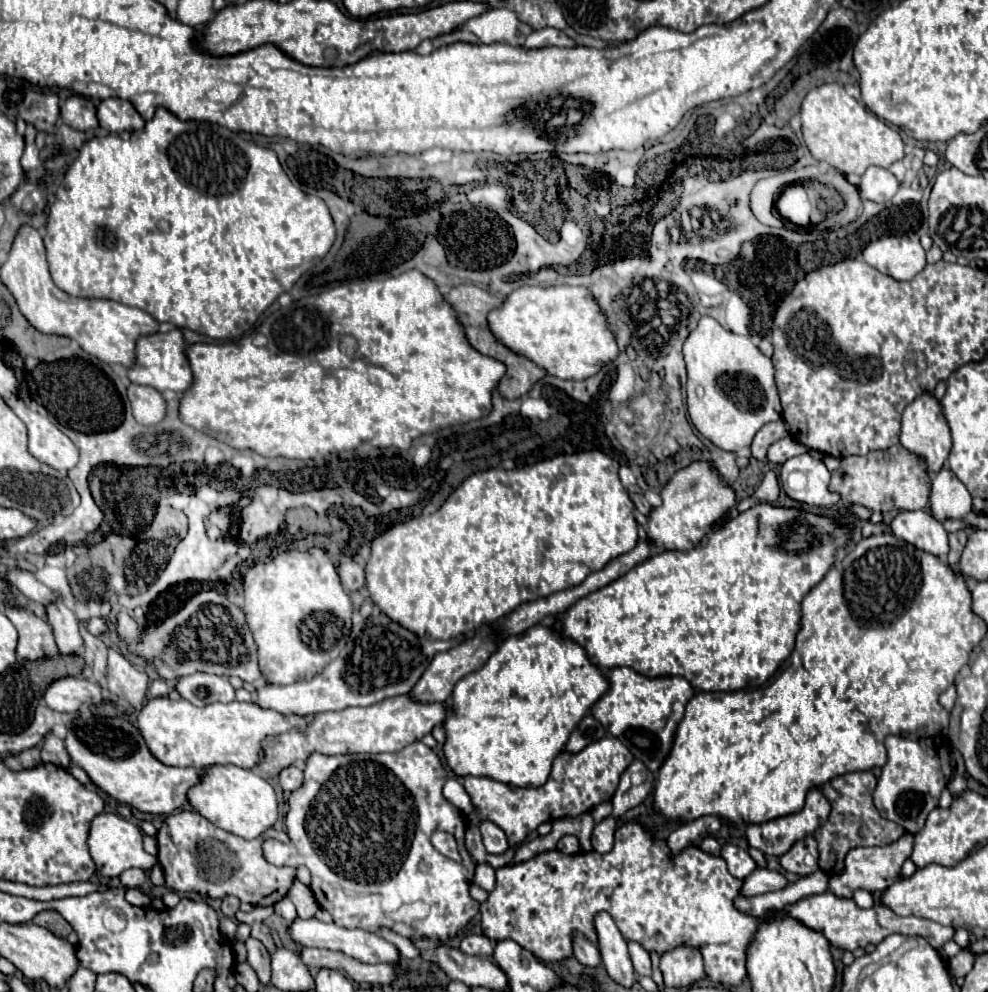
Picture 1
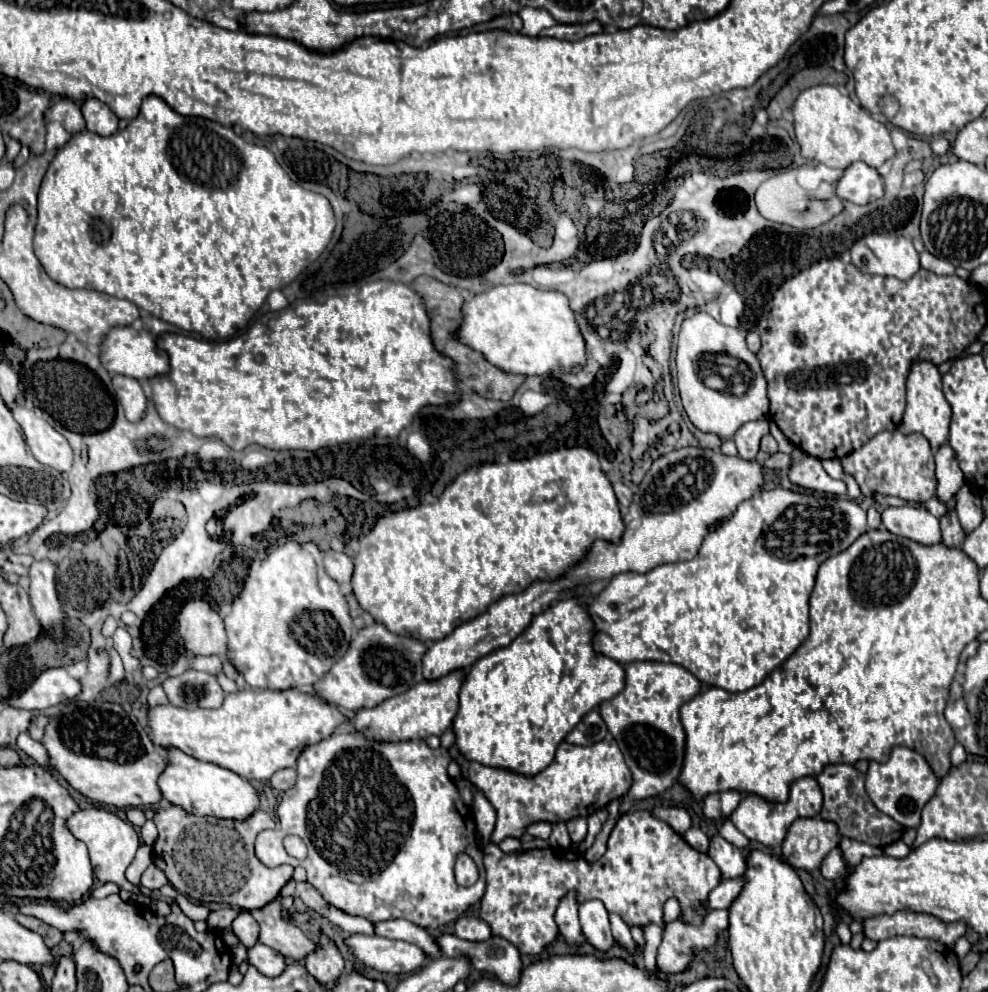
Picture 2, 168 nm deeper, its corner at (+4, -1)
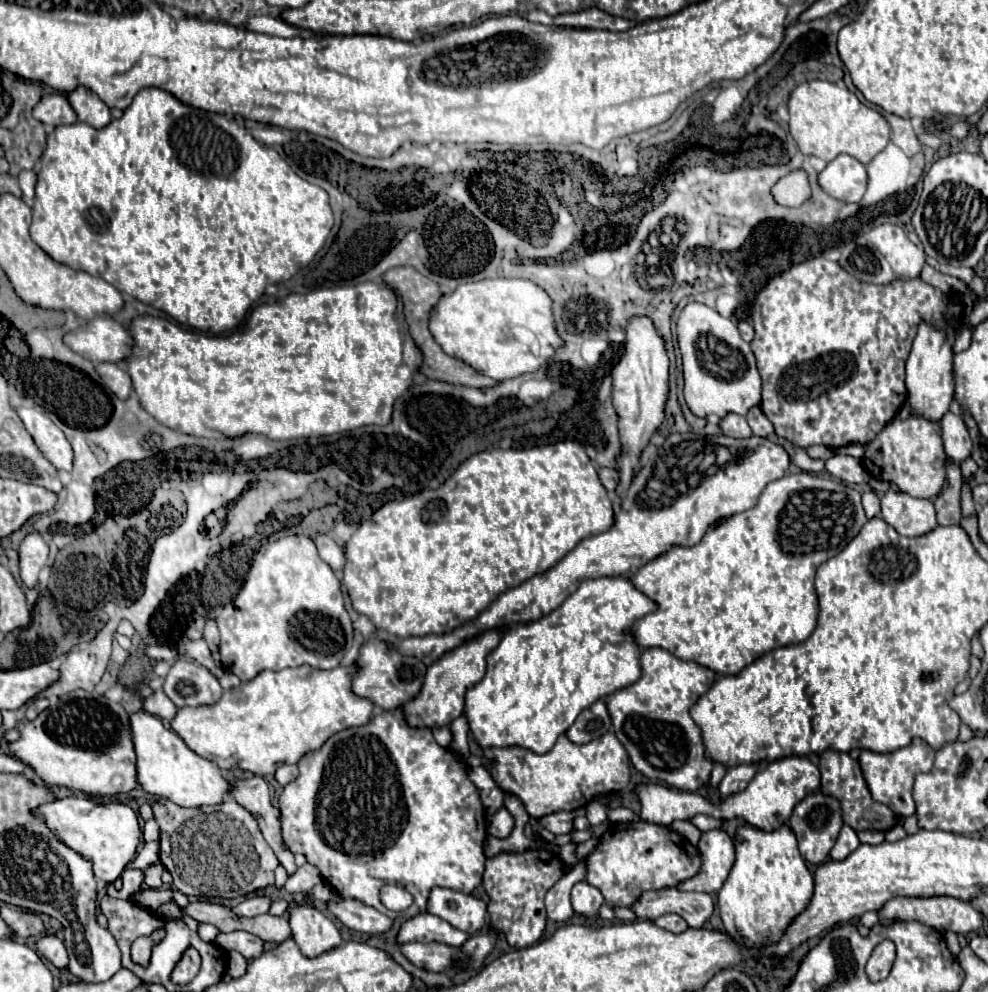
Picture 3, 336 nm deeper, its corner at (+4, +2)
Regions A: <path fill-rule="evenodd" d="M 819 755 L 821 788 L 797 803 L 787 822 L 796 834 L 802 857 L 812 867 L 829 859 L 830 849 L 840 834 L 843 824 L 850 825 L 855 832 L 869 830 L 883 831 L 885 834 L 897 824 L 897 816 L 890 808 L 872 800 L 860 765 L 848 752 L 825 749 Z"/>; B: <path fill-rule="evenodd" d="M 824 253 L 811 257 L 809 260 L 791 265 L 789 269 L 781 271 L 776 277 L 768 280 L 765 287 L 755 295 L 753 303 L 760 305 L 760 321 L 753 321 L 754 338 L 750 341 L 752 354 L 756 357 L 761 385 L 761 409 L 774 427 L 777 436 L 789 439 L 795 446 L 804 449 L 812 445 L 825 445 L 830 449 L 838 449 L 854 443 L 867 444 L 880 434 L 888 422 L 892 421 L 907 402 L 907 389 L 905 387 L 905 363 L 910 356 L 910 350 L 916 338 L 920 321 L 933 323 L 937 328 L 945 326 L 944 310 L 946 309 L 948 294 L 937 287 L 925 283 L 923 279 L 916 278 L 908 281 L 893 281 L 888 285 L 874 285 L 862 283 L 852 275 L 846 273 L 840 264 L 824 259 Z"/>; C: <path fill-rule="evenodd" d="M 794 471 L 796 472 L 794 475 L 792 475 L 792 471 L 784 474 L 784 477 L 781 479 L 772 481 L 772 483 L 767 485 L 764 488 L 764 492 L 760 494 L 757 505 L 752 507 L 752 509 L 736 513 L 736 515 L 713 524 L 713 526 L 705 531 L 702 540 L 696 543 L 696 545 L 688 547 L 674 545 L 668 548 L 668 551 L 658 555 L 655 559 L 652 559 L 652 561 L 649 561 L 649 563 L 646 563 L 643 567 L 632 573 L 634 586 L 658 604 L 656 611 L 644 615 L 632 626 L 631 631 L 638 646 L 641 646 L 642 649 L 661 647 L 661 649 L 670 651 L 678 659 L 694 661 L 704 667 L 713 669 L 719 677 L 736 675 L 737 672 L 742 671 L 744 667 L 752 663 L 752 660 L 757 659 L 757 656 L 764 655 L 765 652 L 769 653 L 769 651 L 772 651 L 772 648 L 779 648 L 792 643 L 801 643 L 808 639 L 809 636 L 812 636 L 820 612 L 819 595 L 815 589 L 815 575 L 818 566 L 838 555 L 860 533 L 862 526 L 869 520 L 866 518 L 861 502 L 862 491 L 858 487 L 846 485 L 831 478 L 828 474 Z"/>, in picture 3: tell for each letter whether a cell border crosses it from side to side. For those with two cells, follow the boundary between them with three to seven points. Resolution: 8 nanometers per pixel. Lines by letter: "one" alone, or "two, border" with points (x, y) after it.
A: two, border (820, 789), (826, 794), (832, 794), (839, 800), (843, 823)
B: one
C: one

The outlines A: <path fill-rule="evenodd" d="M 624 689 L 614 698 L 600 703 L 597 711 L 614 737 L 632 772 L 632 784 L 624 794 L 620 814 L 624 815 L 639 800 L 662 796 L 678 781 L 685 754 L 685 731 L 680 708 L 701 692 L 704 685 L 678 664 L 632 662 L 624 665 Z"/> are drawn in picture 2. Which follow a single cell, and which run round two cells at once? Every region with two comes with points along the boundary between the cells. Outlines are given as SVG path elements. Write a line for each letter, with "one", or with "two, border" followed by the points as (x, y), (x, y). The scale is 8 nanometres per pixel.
A: one

